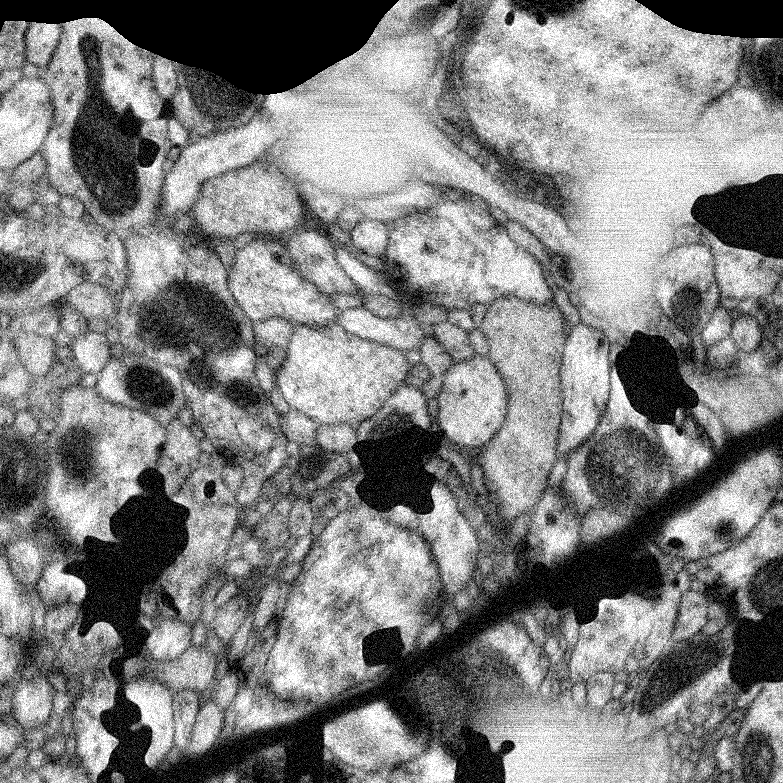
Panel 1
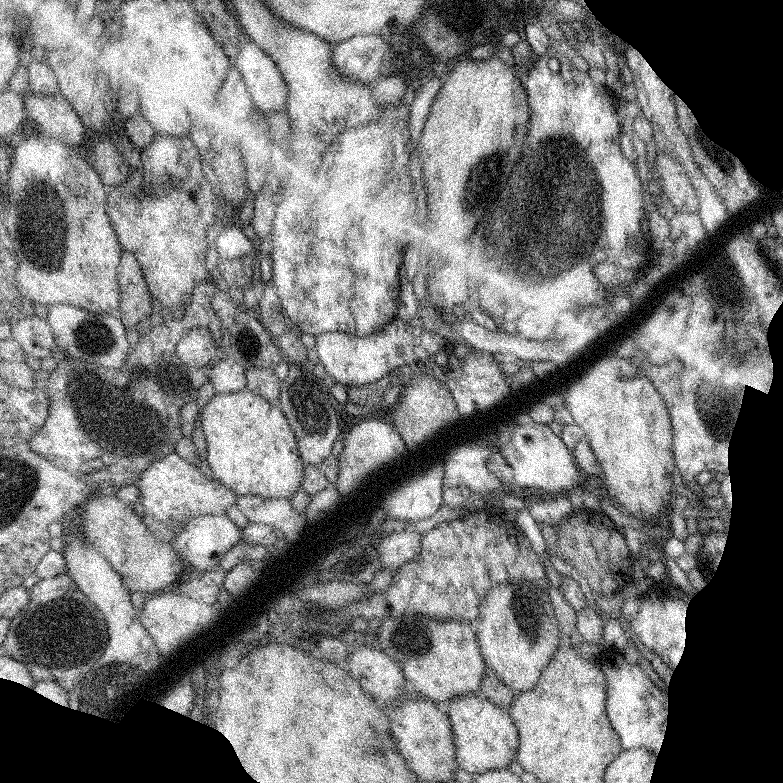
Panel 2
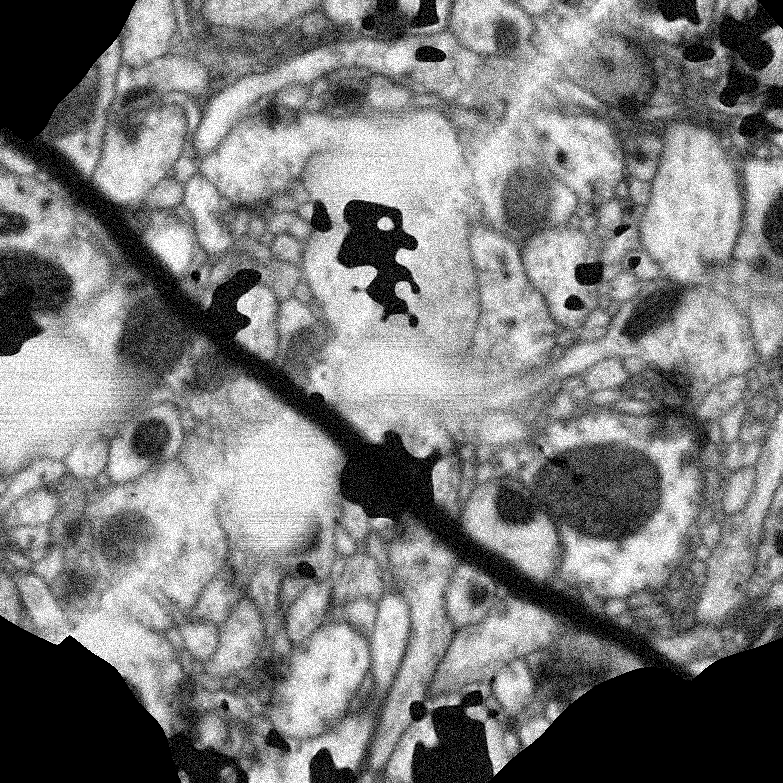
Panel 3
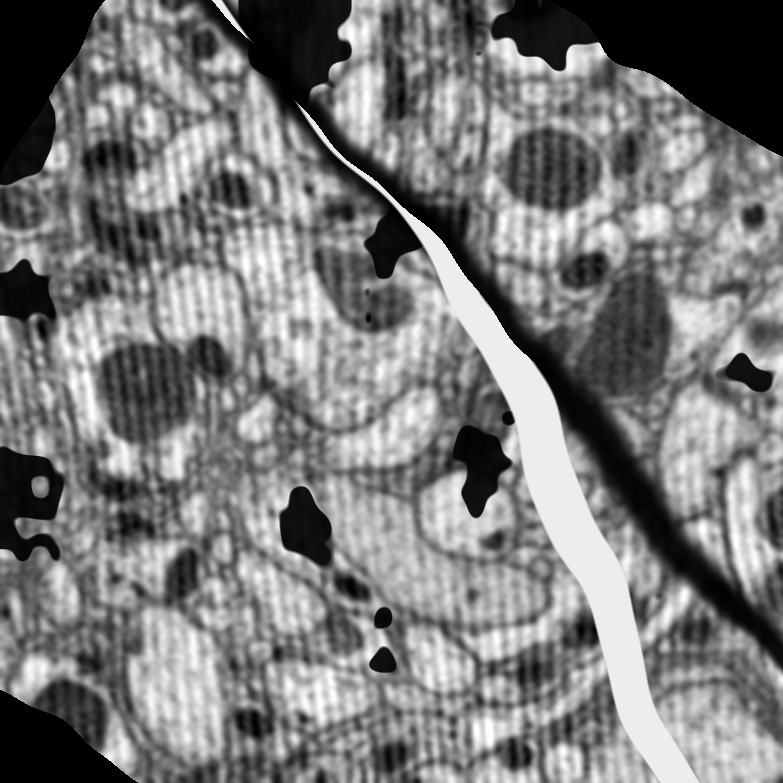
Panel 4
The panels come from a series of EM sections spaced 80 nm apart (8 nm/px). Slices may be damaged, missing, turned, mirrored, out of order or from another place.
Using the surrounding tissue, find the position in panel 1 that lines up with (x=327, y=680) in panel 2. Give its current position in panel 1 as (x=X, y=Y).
(x=568, y=158)

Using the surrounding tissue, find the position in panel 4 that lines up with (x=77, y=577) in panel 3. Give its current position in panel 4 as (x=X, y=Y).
(x=606, y=118)

